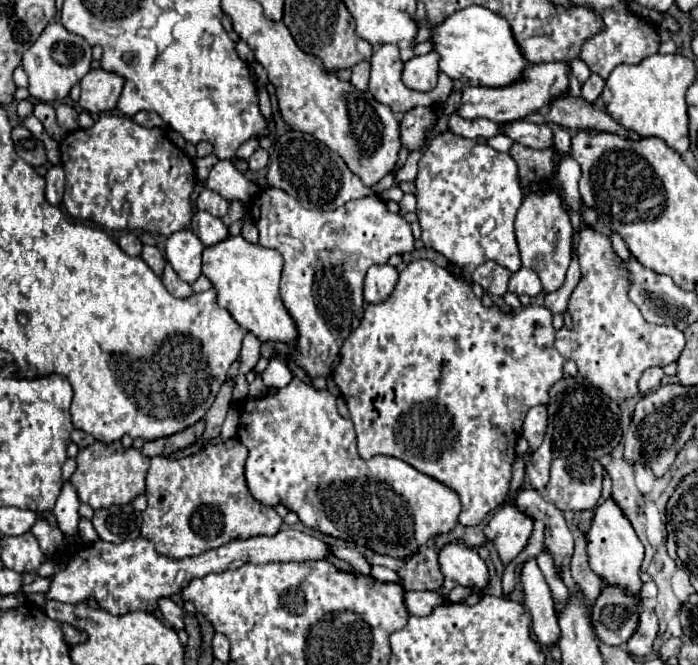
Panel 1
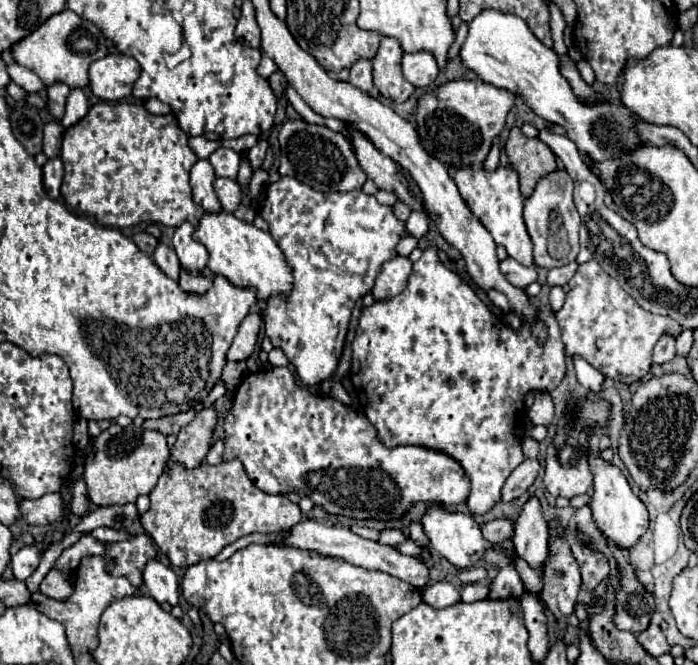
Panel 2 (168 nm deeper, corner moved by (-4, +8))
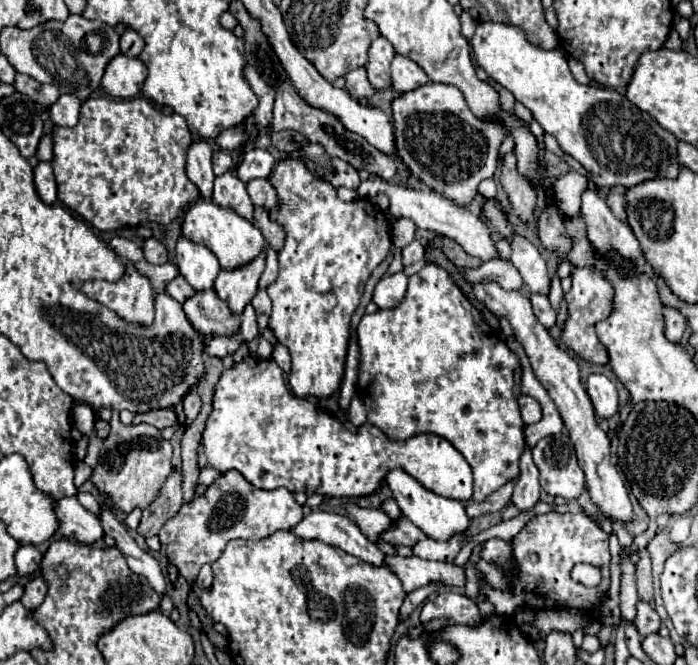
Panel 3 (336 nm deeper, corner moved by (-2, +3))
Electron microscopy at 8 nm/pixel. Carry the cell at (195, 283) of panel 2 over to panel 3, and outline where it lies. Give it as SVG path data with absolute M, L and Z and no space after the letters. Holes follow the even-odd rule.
M212 288L196 292L182 308L194 330L204 336L234 336L240 330L240 316L234 316Z

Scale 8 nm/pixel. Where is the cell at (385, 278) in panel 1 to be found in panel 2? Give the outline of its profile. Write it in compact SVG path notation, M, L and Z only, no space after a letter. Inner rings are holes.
M392 257L390 261L386 261L374 281L374 289L372 295L376 301L382 299L392 299L396 297L400 291L404 291L408 275L412 271L412 261L408 257Z

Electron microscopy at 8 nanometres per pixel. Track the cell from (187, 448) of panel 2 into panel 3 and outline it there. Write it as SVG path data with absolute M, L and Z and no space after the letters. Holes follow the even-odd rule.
M174 470L160 496L142 512L142 520L136 528L138 534L142 534L144 538L156 536L160 532L160 528L166 524L166 520L174 518L178 514L178 508L182 506L182 474L178 470Z

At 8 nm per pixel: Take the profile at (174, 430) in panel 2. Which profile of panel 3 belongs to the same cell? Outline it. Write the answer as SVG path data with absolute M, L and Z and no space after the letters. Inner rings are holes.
M164 408L164 410L154 410L154 412L142 412L142 414L136 414L134 416L134 424L152 424L156 428L166 428L166 426L172 426L176 424L176 414L170 410L170 408Z

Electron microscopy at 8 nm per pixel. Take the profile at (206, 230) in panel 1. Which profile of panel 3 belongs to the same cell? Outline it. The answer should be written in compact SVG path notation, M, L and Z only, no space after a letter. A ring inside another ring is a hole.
M194 140L188 148L188 162L186 162L188 178L200 188L204 198L212 198L212 146L206 140Z

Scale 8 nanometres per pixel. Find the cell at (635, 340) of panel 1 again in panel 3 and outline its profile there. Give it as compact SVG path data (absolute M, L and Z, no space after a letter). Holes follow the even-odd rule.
M576 268L572 274L572 290L566 294L566 302L568 302L568 322L562 330L562 340L568 348L572 348L574 352L578 352L582 358L594 362L594 364L606 364L608 362L608 352L606 348L600 344L598 336L596 336L596 322L604 320L610 310L612 310L612 296L614 290L610 286L610 282L596 270L592 268Z

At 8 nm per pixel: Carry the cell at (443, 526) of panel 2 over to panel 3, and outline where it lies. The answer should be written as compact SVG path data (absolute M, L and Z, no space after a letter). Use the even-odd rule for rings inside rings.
M396 468L386 474L386 484L392 490L394 500L398 502L404 516L408 516L428 538L434 540L448 540L456 532L464 532L468 528L468 516L464 512L464 504L452 498L444 498L434 494L432 490L424 488L416 478L412 478L408 472Z

